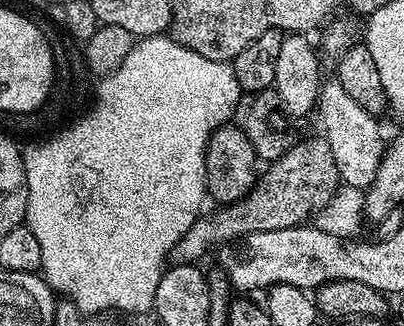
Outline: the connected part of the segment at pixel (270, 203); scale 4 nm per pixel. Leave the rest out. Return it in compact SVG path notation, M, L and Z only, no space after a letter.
M323 141L317 143L304 143L294 145L285 155L271 160L268 172L261 174L251 191L244 198L239 199L236 203L229 203L221 206L220 211L216 211L213 215L205 214L203 217L196 219L194 225L190 225L190 229L186 229L183 237L176 242L172 254L170 256L173 264L190 263L199 264L200 258L207 253L208 250L215 248L217 245L228 244L235 240L240 240L246 235L258 233L262 230L278 230L287 227L299 227L305 221L311 220L316 212L322 210L324 206L330 202L336 195L336 190L340 187L340 174L338 173L338 165L334 163L334 153L330 149L330 145Z

